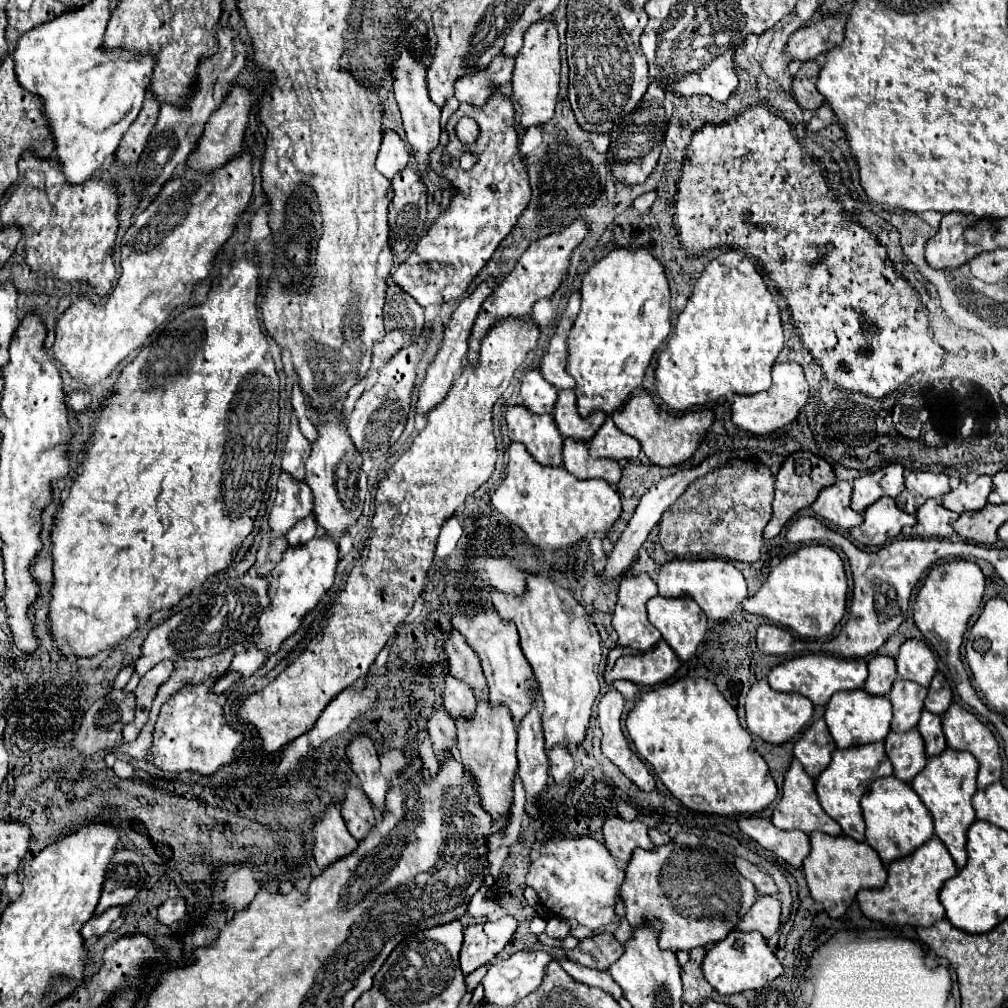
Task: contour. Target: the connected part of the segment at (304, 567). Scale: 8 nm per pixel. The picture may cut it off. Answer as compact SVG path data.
M328 536L314 538L312 542L308 542L308 546L300 546L300 550L292 550L292 546L290 546L284 552L282 562L272 570L272 576L270 576L270 584L268 584L270 608L262 610L262 614L258 616L256 634L246 638L242 654L234 656L230 668L224 672L224 674L228 674L228 672L240 674L240 678L232 686L232 690L240 682L248 680L256 670L260 670L264 666L264 662L268 660L268 654L276 654L280 644L300 628L304 616L308 612L312 612L318 606L318 602L322 600L322 596L330 590L330 586L334 582L336 564L338 564L338 544Z

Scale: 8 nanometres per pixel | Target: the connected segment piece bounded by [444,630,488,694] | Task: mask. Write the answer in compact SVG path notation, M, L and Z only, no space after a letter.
M452 632L446 646L444 646L446 654L448 654L448 662L450 662L450 674L468 684L476 694L484 692L488 688L486 678L482 674L480 668L480 660L476 658L476 652L464 642L464 638L460 636L460 632Z

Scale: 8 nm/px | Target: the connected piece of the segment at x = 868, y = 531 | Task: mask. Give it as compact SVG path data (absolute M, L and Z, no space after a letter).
M888 496L874 502L864 512L864 522L860 528L852 528L852 538L862 546L882 546L896 538L904 526L914 526L916 518L902 512L896 502Z

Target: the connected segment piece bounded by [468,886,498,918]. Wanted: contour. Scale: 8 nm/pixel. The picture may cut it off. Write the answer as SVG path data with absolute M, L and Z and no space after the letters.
M482 886L482 888L476 890L474 896L470 898L470 902L468 902L468 914L470 914L470 916L484 918L484 916L488 916L490 912L494 912L494 910L498 908L498 902L492 902L492 904L490 904L490 902L484 898L486 892L488 892L488 888Z

